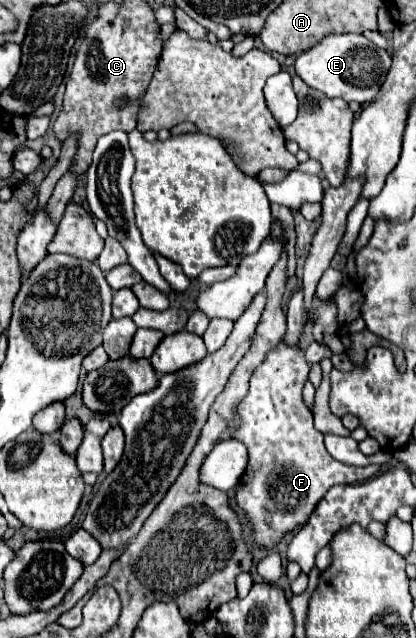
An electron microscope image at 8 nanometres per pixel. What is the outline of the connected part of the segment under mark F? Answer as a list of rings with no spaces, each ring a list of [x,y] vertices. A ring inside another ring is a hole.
[[[277,344],[255,368],[249,392],[235,408],[241,422],[231,436],[241,440],[249,452],[243,478],[235,486],[235,502],[251,524],[253,542],[265,550],[277,548],[285,534],[305,524],[331,486],[363,482],[381,470],[377,464],[359,468],[337,462],[325,450],[323,434],[315,430],[313,414],[301,398],[309,370],[311,366],[301,346]]]

